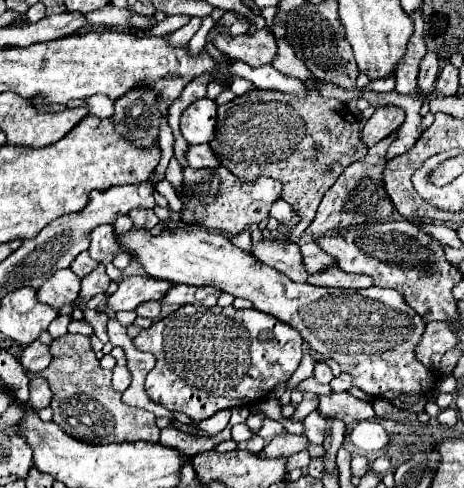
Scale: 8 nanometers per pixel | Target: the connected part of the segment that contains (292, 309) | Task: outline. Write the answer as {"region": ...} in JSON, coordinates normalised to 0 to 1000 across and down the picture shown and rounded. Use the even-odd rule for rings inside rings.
{"region":[[[282,467],[269,480],[252,480],[252,496],[325,570],[377,582],[463,586],[476,598],[541,615],[558,639],[584,643],[631,668],[670,717],[718,734],[739,762],[756,766],[761,791],[804,816],[847,816],[860,807],[920,811],[938,795],[942,758],[903,746],[890,721],[916,664],[890,631],[877,631],[877,619],[851,594],[808,586],[791,594],[739,594],[636,582],[606,557],[558,541],[537,516],[502,504],[489,484],[450,471],[356,471],[351,480],[330,484],[317,471]]]}

